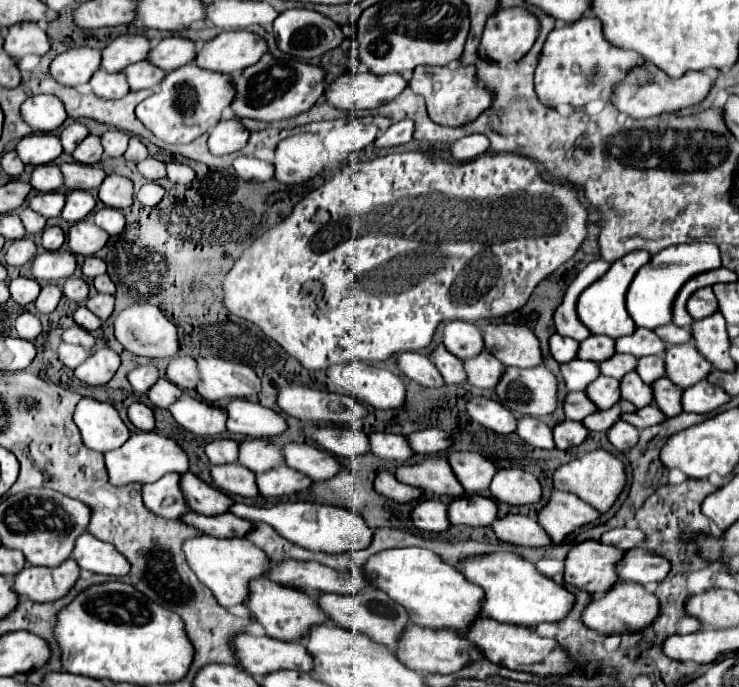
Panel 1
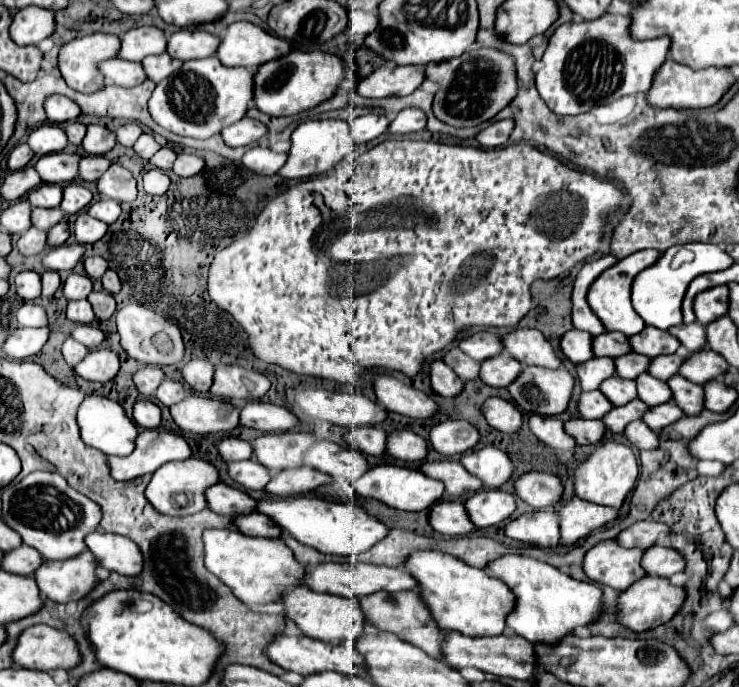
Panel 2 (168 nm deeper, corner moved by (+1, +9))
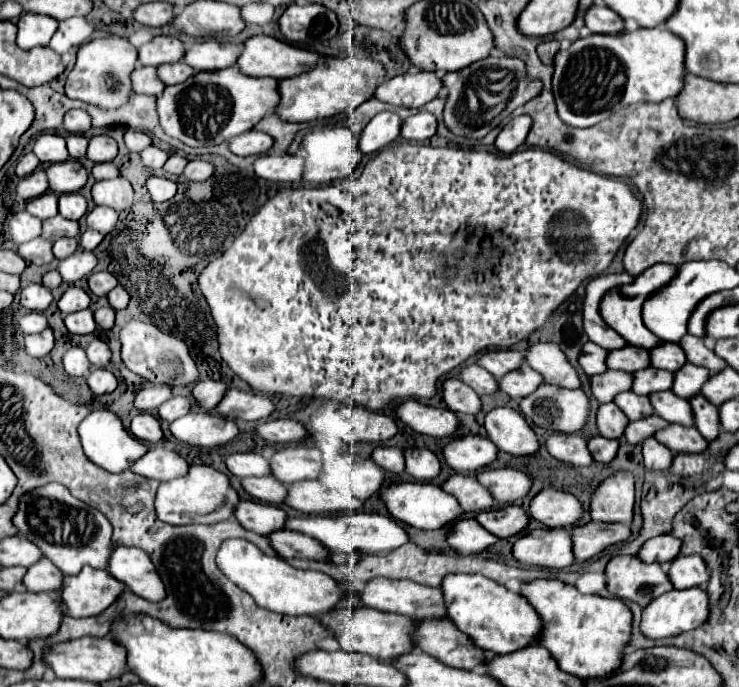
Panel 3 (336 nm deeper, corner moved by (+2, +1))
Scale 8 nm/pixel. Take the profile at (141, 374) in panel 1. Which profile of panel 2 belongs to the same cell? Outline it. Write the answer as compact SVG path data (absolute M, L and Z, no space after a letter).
M144 366L134 374L134 384L140 390L140 394L154 396L162 378L164 378L164 372L160 366Z

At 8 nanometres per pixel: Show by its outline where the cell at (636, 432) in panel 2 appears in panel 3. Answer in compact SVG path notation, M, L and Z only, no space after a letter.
M655 438L643 442L643 458L647 470L667 470L673 462L673 454Z

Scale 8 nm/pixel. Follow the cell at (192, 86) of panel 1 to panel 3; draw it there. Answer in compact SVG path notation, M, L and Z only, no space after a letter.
M237 66L197 72L183 84L167 86L157 98L157 112L163 130L187 146L215 146L251 130L263 116L273 114L279 104L279 82L245 76Z

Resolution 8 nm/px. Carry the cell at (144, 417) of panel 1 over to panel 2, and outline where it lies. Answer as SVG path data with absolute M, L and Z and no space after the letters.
M146 398L138 400L134 404L134 420L142 428L158 428L160 420L162 420L158 404L152 400L146 400Z

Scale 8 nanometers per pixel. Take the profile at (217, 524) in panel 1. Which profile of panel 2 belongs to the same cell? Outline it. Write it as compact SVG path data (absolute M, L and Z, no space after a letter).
M248 512L240 516L232 516L232 524L238 532L248 536L260 536L260 538L276 538L282 534L282 530L264 514L260 512Z

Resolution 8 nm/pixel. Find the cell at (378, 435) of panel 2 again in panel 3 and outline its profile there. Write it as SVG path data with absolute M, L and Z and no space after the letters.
M381 446L381 448L375 448L373 456L371 456L381 468L389 470L389 472L395 472L395 474L401 474L405 470L405 456L399 448L387 448L387 446Z

